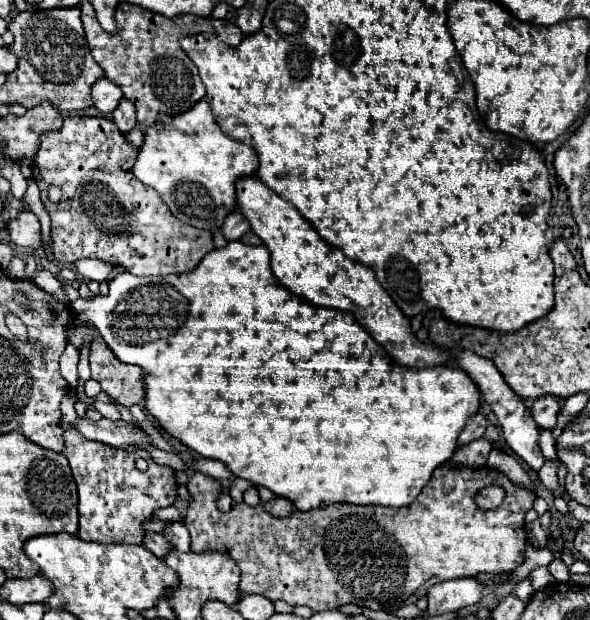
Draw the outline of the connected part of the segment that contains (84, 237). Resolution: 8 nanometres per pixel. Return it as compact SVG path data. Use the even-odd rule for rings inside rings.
M64 117L64 123L58 131L42 133L40 147L32 161L32 175L40 187L42 203L52 219L56 261L72 265L80 259L104 259L126 267L132 275L170 275L192 271L198 261L214 249L214 241L210 245L210 231L178 221L160 195L130 173L136 153L138 149L124 139L124 135L108 117ZM52 185L62 189L62 199L58 203L48 199L48 189Z

